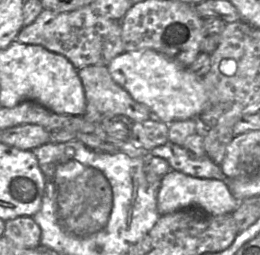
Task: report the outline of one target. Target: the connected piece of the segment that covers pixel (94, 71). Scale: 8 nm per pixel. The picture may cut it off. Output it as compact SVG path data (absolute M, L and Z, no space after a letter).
M85 66L78 69L77 73L85 92L85 120L100 123L106 116L123 115L137 123L153 117L148 108L136 102L126 90L114 82L107 66Z

